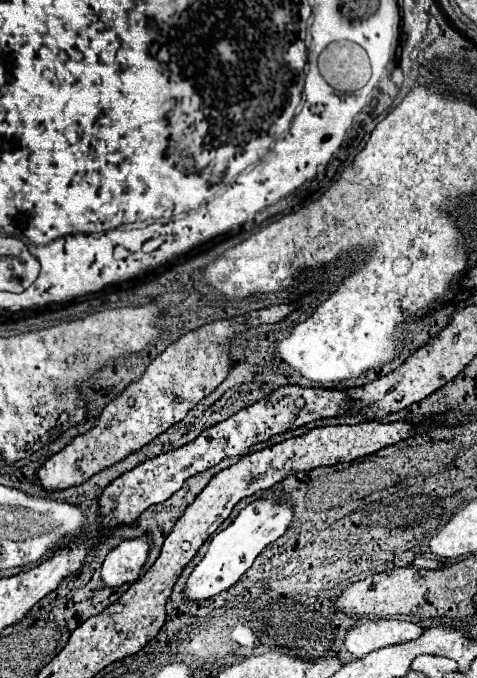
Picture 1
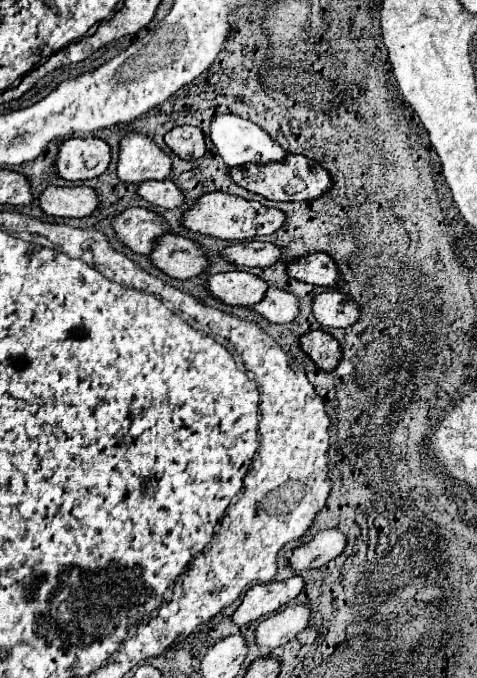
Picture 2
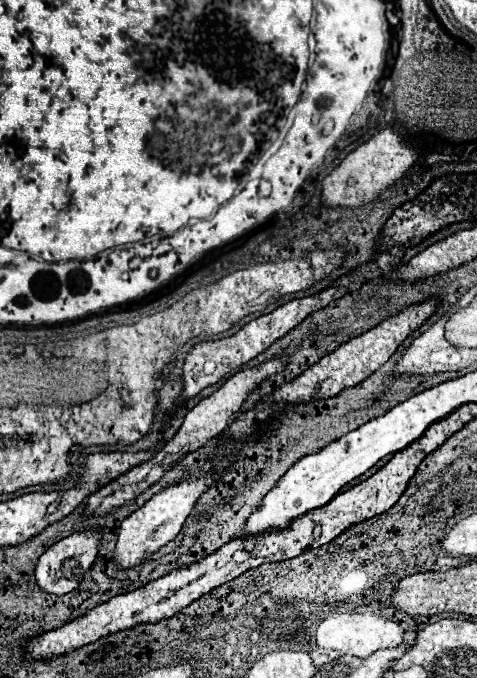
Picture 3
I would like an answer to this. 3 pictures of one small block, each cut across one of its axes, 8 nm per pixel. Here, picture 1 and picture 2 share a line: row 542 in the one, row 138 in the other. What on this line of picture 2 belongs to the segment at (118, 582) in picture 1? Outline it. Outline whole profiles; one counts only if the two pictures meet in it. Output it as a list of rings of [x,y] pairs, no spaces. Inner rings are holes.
[[[124,134],[120,138],[120,154],[116,174],[126,184],[146,180],[164,180],[172,168],[172,160],[144,134]]]

